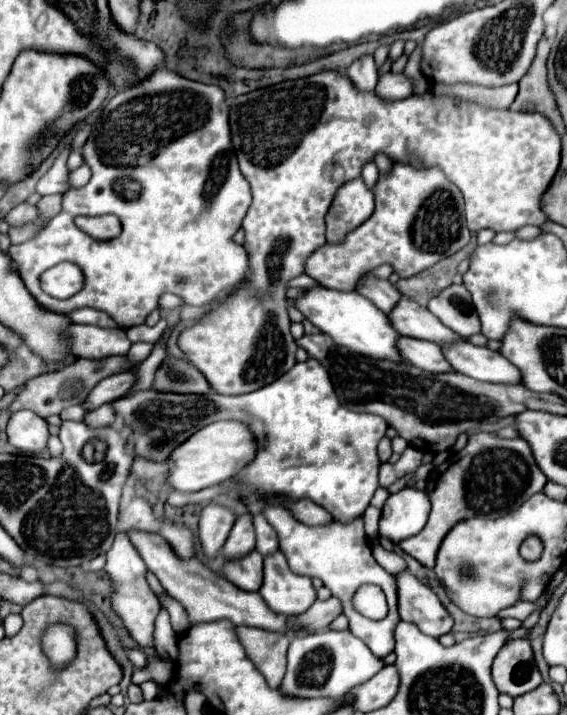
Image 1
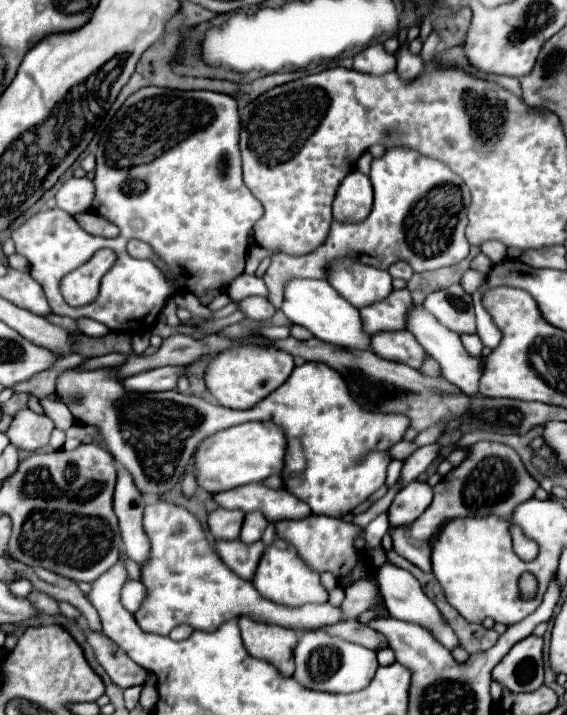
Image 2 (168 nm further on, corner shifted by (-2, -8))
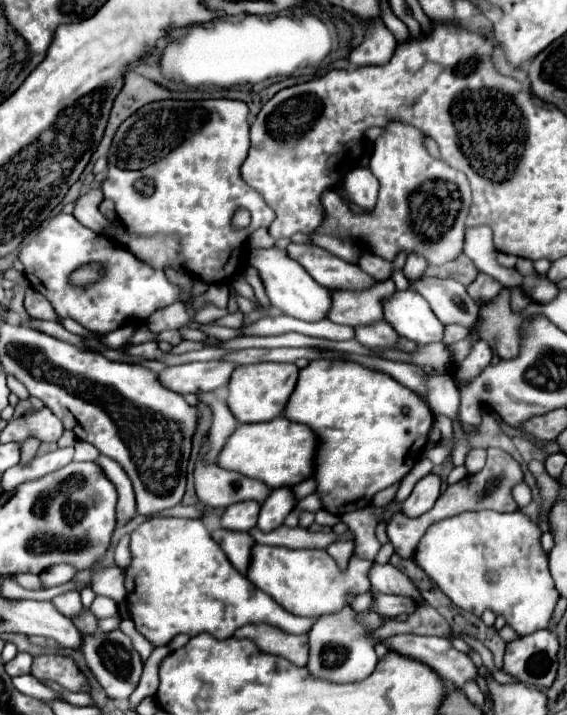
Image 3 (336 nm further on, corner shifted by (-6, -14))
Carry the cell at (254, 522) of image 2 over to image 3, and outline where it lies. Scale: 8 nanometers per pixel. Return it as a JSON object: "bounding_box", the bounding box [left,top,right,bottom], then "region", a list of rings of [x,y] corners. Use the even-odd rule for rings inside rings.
{"bounding_box":[257,486,297,532],"region":[[[283,486],[279,490],[271,490],[271,498],[267,498],[267,502],[263,502],[263,506],[261,506],[257,526],[263,532],[271,532],[271,530],[283,526],[285,518],[293,512],[295,504],[297,504],[297,500],[295,500],[289,486]]]}

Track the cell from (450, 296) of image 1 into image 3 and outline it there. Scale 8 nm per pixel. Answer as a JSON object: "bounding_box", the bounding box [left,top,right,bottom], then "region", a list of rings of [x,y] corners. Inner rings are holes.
{"bounding_box":[411,276,479,328],"region":[[[423,276],[411,280],[411,288],[429,302],[431,310],[443,324],[463,324],[471,328],[477,320],[479,308],[457,280]]]}

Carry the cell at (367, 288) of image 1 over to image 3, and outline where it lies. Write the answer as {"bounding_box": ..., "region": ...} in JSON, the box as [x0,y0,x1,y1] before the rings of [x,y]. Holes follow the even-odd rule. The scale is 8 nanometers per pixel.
{"bounding_box":[289,244,375,290],"region":[[[289,244],[289,256],[303,264],[303,268],[329,290],[365,290],[375,284],[375,280],[365,274],[357,264],[349,264],[331,252],[311,244]]]}

